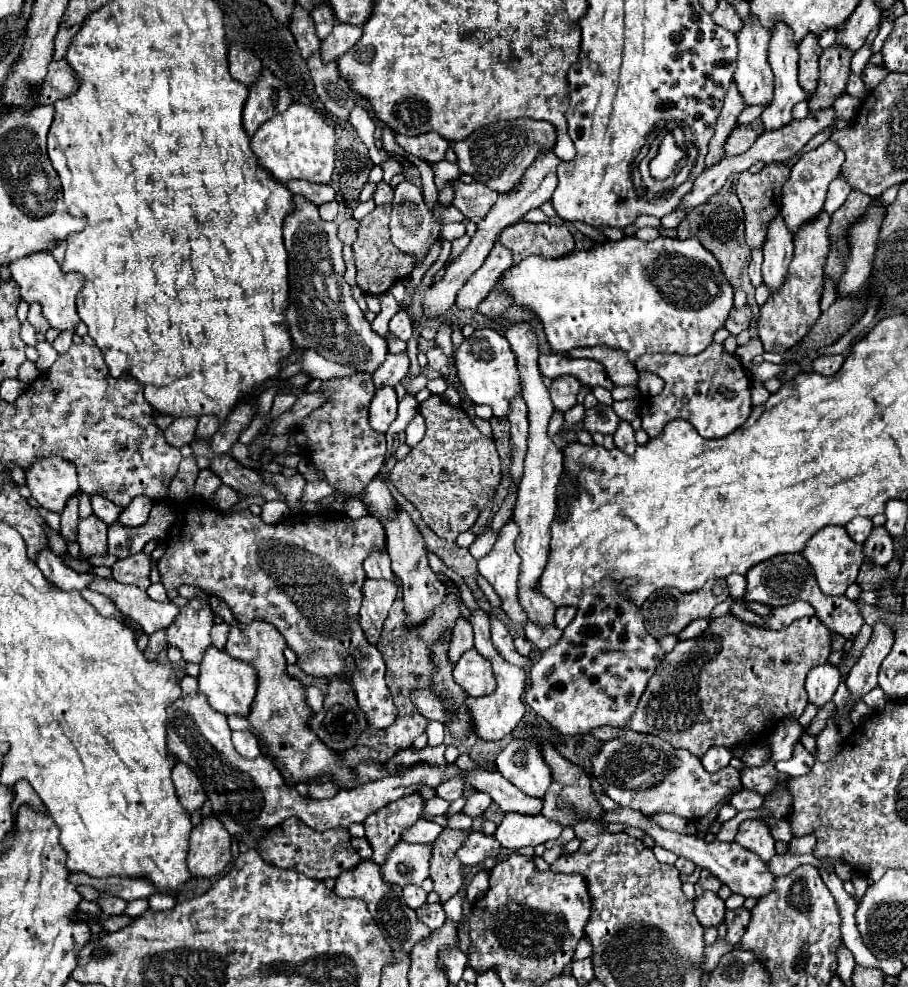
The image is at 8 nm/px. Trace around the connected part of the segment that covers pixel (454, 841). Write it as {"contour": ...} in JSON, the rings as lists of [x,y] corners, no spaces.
{"contour":[[[443,828],[441,836],[433,842],[433,858],[431,858],[431,880],[435,892],[441,902],[447,902],[461,890],[461,864],[455,860],[455,848],[463,842],[463,830]]]}

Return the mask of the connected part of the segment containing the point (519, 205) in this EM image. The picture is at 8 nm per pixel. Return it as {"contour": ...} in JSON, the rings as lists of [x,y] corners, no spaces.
{"contour":[[[547,148],[547,150],[543,150],[543,152],[537,156],[537,160],[527,168],[527,172],[525,172],[523,178],[519,180],[519,184],[515,184],[515,188],[511,188],[511,190],[505,192],[505,194],[499,194],[497,204],[495,204],[495,206],[489,210],[489,214],[477,224],[477,232],[471,236],[469,246],[463,250],[461,256],[457,256],[457,258],[447,266],[445,276],[443,276],[439,282],[435,282],[435,284],[429,288],[429,292],[425,294],[425,298],[423,298],[425,316],[435,316],[435,318],[437,318],[437,316],[441,316],[443,312],[447,312],[449,306],[455,302],[457,292],[459,292],[461,286],[467,282],[467,278],[485,262],[485,258],[487,258],[487,254],[491,252],[491,248],[495,246],[495,242],[497,242],[501,230],[503,230],[505,226],[511,226],[511,224],[519,222],[529,210],[539,208],[543,202],[547,202],[547,200],[551,198],[551,194],[553,194],[553,190],[555,190],[555,186],[557,186],[557,166],[559,166],[559,164],[561,164],[561,160],[555,156],[553,148]]]}

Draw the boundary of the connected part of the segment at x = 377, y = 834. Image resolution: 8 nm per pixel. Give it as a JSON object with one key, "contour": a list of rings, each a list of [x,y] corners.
{"contour":[[[411,794],[369,814],[363,826],[365,838],[373,848],[371,860],[383,864],[383,856],[401,840],[403,830],[411,828],[419,820],[421,812],[423,812],[421,794]]]}

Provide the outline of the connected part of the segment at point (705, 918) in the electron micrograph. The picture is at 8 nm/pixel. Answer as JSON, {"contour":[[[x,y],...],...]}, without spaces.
{"contour":[[[705,890],[699,898],[695,898],[693,912],[701,926],[717,926],[725,918],[725,902],[715,892]]]}

